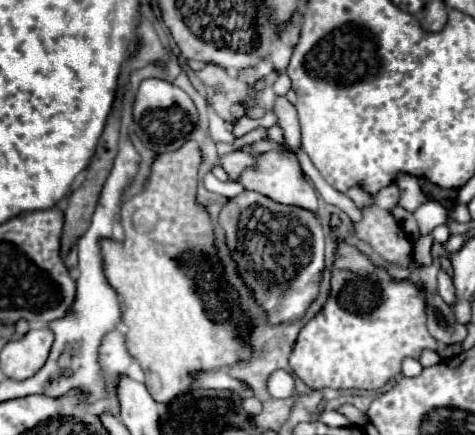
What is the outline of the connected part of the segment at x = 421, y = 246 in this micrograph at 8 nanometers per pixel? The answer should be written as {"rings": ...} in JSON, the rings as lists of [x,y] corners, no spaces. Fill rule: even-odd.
{"rings":[[[423,235],[423,237],[415,243],[415,247],[413,247],[413,257],[415,257],[415,261],[419,261],[421,265],[431,265],[431,263],[433,263],[433,259],[431,259],[431,255],[429,255],[431,243],[433,243],[433,237],[431,237],[431,235]]]}

